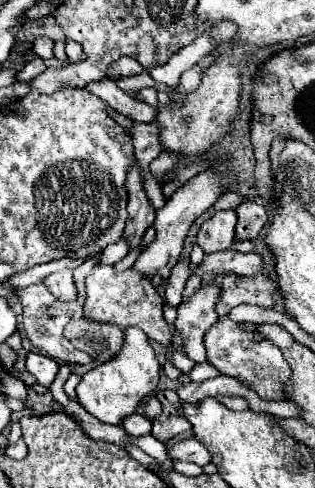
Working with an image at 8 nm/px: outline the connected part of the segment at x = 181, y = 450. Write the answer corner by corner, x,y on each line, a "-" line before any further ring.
196,438
180,440
172,448
168,448
166,452
168,452
170,460
186,460
186,462
194,462
198,466
204,466
204,464
208,464
212,460
210,452

